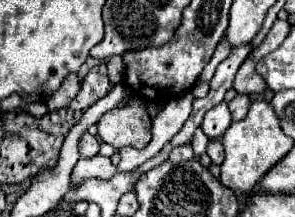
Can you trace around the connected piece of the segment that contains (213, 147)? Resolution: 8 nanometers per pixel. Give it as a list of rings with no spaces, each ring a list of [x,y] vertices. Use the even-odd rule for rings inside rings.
[[[210,140],[208,142],[208,148],[206,148],[206,154],[210,156],[210,160],[212,160],[212,164],[222,164],[222,160],[224,160],[224,150],[222,150],[222,142],[220,140]]]

